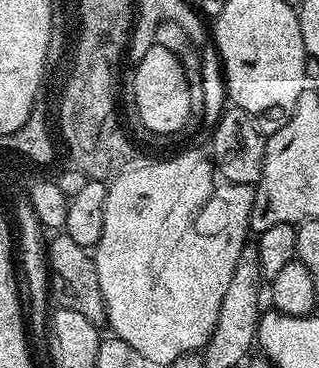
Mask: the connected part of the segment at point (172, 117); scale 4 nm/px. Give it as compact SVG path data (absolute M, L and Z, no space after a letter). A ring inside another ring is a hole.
M153 43L147 45L134 69L134 109L148 132L166 137L169 133L180 132L192 121L192 95L188 92L188 75L184 75L180 59L176 59L168 47Z

